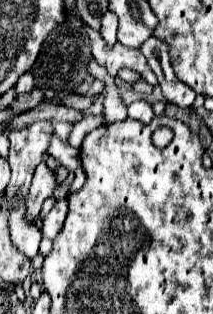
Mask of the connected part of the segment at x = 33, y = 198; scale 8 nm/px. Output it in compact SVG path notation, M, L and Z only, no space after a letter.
M41 163L41 165L37 167L37 171L35 171L31 189L29 189L27 197L25 197L25 209L27 209L27 211L25 211L25 217L27 217L27 221L37 219L37 215L39 215L39 211L41 211L41 203L43 203L47 197L53 195L55 187L57 187L55 175L51 173L51 169L49 169L45 163Z

